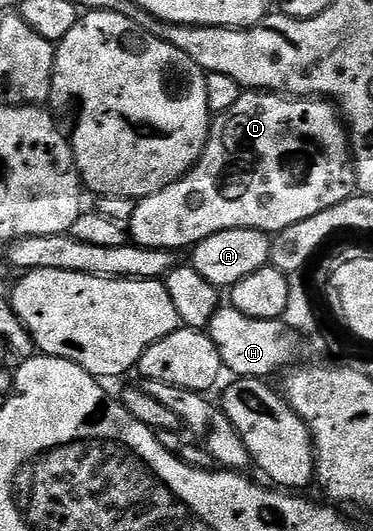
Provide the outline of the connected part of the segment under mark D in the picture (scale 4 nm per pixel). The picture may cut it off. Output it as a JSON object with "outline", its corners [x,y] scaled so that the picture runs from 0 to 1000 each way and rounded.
{"outline":[[[654,173],[646,175],[638,196],[627,196],[627,203],[614,203],[609,211],[582,215],[566,224],[558,269],[542,286],[542,294],[517,309],[512,320],[477,341],[458,343],[445,354],[367,379],[357,405],[338,420],[338,441],[362,461],[381,467],[424,467],[426,471],[469,471],[475,475],[520,467],[534,456],[552,452],[552,444],[574,444],[574,437],[606,437],[617,429],[670,429],[673,433],[697,433],[721,444],[737,444],[751,435],[777,429],[810,414],[831,414],[831,407],[853,407],[853,399],[863,399],[895,384],[917,384],[917,377],[946,371],[957,358],[954,309],[944,301],[928,239],[909,205],[887,190],[845,181],[786,185],[759,177],[721,177],[716,173]]]}

